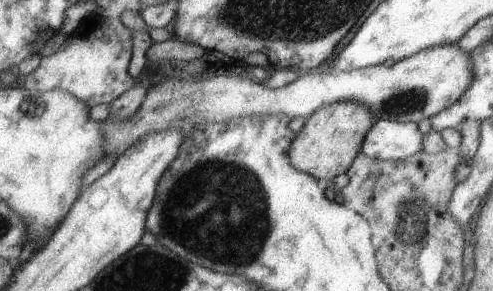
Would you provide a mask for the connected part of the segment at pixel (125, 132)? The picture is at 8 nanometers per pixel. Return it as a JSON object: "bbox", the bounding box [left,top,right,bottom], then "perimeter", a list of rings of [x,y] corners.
{"bbox":[101,44,473,156],"perimeter":[[[458,44],[435,45],[420,50],[418,53],[395,61],[392,66],[384,67],[382,64],[366,66],[347,72],[318,73],[316,69],[309,69],[300,73],[298,79],[281,88],[268,89],[260,83],[242,79],[242,77],[226,77],[216,75],[210,79],[196,79],[193,76],[187,78],[167,78],[166,81],[154,85],[146,90],[146,95],[140,107],[123,120],[112,121],[104,118],[101,126],[103,137],[103,153],[116,153],[118,156],[126,151],[135,141],[144,137],[147,133],[154,133],[168,128],[180,128],[184,132],[190,132],[191,128],[199,123],[227,122],[234,118],[246,116],[261,116],[268,114],[273,116],[283,113],[285,116],[307,118],[315,109],[339,101],[357,101],[367,105],[374,112],[378,120],[392,120],[393,122],[414,122],[429,118],[435,113],[452,105],[466,91],[473,80],[472,62],[468,52],[465,52]]]}

